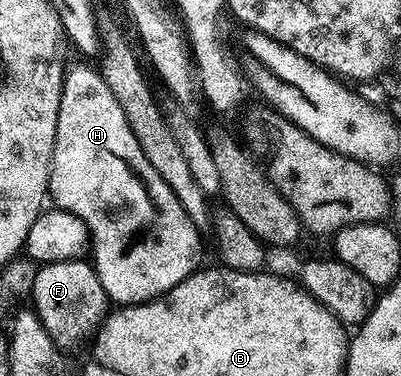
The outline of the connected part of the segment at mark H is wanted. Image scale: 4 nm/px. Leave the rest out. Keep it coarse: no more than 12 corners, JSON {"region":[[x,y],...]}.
{"region":[[95,67],[65,71],[48,194],[113,305],[197,271],[201,233]]}

